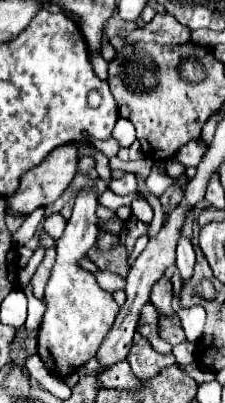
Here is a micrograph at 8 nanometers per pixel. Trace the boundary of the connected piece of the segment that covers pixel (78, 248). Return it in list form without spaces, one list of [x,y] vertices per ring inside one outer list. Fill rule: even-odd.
[[[83,188],[77,194],[67,228],[57,240],[57,262],[45,290],[47,310],[39,326],[39,356],[55,376],[69,376],[89,358],[93,358],[119,312],[117,302],[97,284],[95,276],[77,266],[77,262],[85,258],[85,254],[97,240],[97,200],[99,196],[95,188]]]

